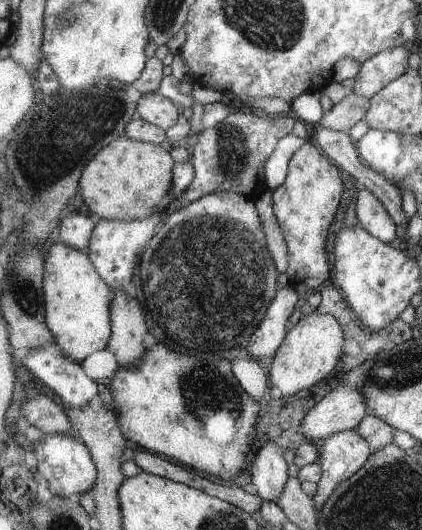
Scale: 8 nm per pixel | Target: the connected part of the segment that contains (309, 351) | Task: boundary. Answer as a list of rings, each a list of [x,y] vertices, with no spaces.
[[[314,310],[304,317],[288,332],[287,340],[280,346],[269,367],[270,382],[282,395],[293,396],[326,379],[343,359],[345,333],[343,326],[333,315],[318,313]]]

